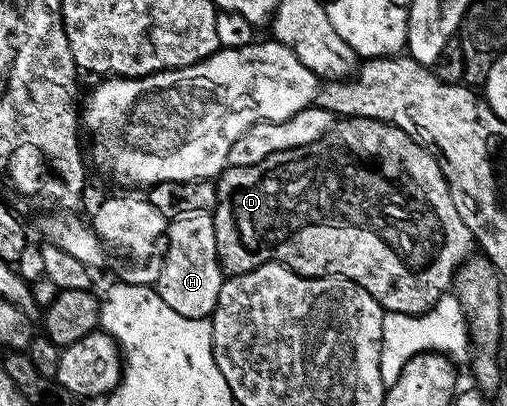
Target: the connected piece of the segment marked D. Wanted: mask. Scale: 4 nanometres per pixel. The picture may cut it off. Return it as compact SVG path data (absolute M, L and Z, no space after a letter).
M346 116L338 119L330 132L323 134L323 138L319 138L315 142L311 142L307 146L295 146L291 150L283 150L271 154L267 158L263 158L263 162L255 162L255 166L235 166L234 168L226 167L220 176L216 177L217 185L217 205L213 207L213 225L215 226L215 246L217 247L217 257L221 263L222 273L229 276L238 276L244 272L255 270L264 264L282 264L285 268L290 268L292 272L297 272L300 276L342 276L351 282L355 282L359 286L363 286L363 290L367 290L367 294L371 294L371 298L375 298L375 302L379 302L379 306L385 312L398 312L399 314L411 314L412 316L423 316L429 309L435 306L435 302L439 302L439 298L446 295L453 287L453 279L457 276L457 270L462 263L469 259L475 248L475 241L471 230L467 230L467 226L463 222L463 218L459 218L459 210L455 210L455 202L449 193L449 187L445 181L443 170L439 166L439 162L430 152L423 146L419 146L410 136L403 134L403 130L399 130L395 125L388 124L382 120L375 118L367 118L366 116Z

